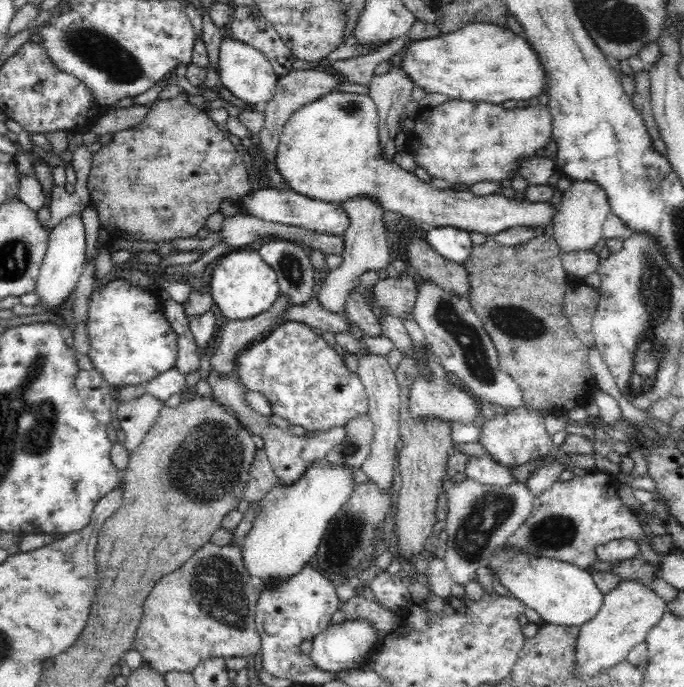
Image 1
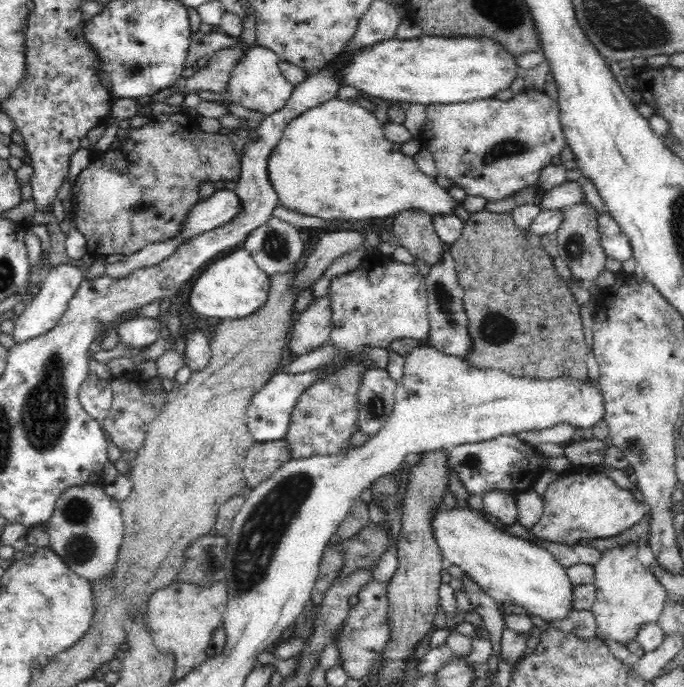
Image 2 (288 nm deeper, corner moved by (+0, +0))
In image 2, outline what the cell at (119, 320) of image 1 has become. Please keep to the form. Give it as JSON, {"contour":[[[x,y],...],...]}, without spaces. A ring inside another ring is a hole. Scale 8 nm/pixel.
{"contour":[[[134,318],[134,320],[122,322],[118,328],[118,334],[124,344],[138,350],[160,340],[160,330],[162,330],[162,322],[158,322],[158,318],[152,318],[152,320]]]}

